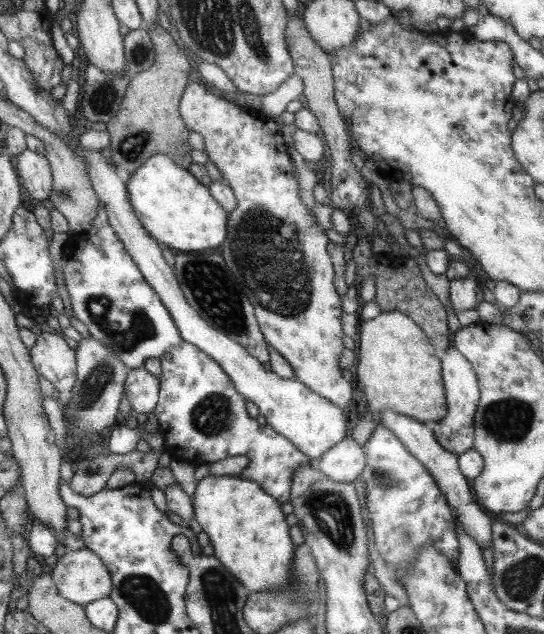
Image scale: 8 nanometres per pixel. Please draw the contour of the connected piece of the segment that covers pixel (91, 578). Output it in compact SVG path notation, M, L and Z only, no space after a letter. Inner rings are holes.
M86 547L66 552L50 573L59 592L80 605L108 597L114 587L107 565Z

